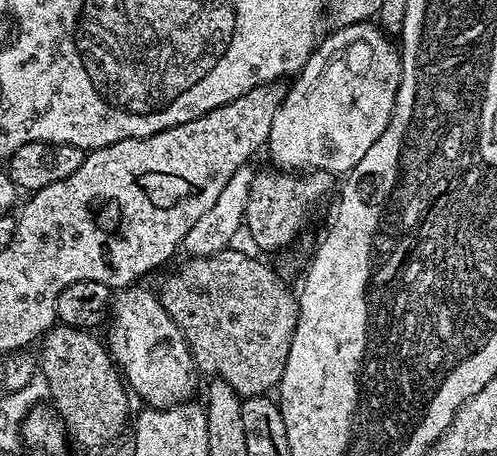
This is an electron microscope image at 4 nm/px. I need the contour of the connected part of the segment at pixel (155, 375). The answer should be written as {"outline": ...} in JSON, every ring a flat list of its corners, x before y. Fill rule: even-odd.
{"outline":[[129,286,115,293,110,309,110,323,107,325,109,328,106,347,116,361,116,366,120,369,127,387,135,395,137,392,145,400,143,402,145,405,152,408,171,408,173,404,183,404,191,397,188,395,196,388,198,369,182,330,162,306,159,295,153,289,151,292,148,288,140,287,144,286]]}

